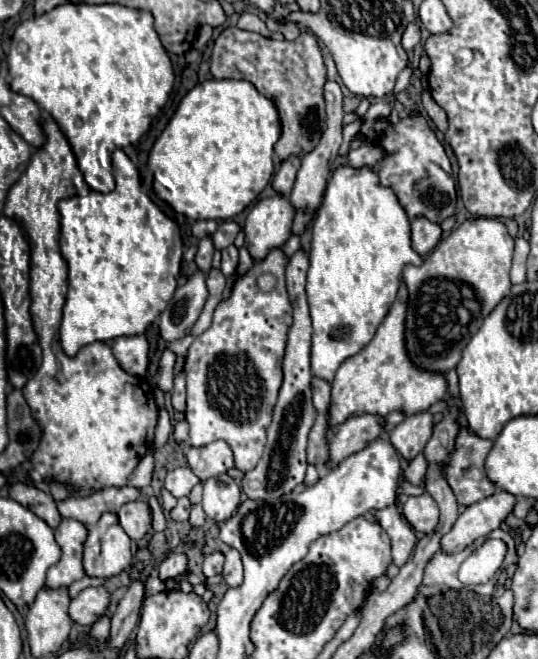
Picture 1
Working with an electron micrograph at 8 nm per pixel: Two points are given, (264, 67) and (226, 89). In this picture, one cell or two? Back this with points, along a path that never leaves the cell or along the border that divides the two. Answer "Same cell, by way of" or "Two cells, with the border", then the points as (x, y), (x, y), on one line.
Two cells, with the border (211, 77), (214, 79), (243, 79), (251, 82), (259, 91), (259, 94), (262, 94), (265, 98), (268, 98), (268, 101), (275, 104), (280, 122)

